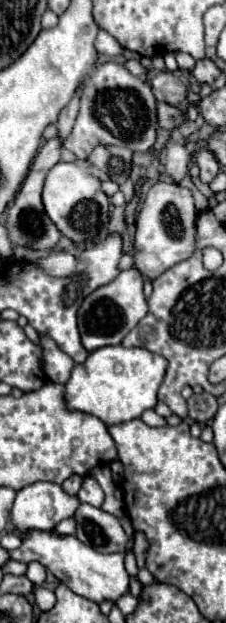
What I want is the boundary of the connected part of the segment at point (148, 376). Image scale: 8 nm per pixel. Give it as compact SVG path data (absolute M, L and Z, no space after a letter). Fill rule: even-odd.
M100 347L88 359L72 369L66 383L68 409L96 415L106 425L116 425L140 417L146 409L156 405L158 387L166 375L166 359L142 347Z

